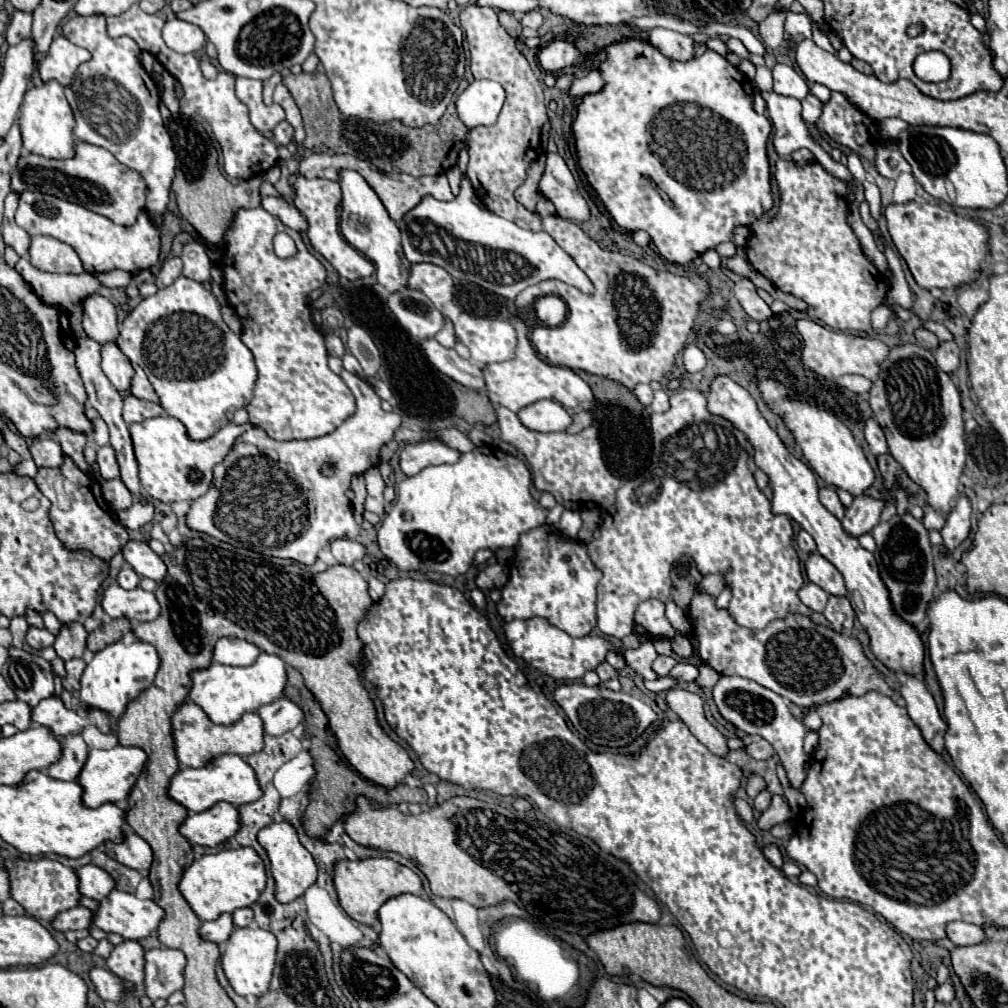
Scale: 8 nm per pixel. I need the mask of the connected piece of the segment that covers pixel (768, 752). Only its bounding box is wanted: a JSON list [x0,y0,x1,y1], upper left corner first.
[744,740,774,760]

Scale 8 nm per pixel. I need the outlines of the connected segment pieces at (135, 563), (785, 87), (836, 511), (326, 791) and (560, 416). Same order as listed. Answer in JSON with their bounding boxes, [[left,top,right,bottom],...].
[[122,540,166,582],[772,64,808,100],[820,486,844,520],[284,666,426,838],[518,400,572,432]]

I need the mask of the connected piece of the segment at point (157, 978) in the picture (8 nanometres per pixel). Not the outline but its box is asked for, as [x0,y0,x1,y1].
[146,948,186,1000]

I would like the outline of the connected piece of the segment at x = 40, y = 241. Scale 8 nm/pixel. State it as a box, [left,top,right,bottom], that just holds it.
[30,236,84,274]

